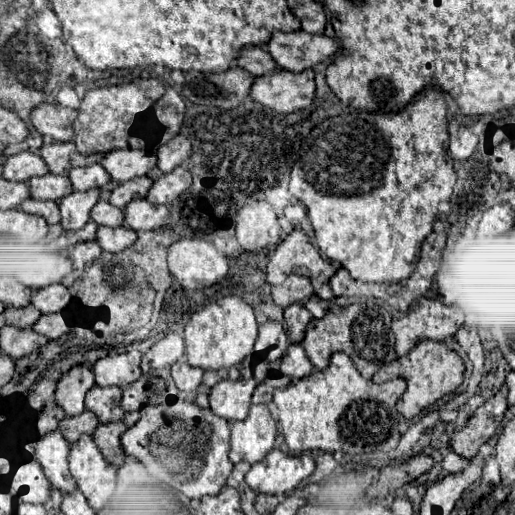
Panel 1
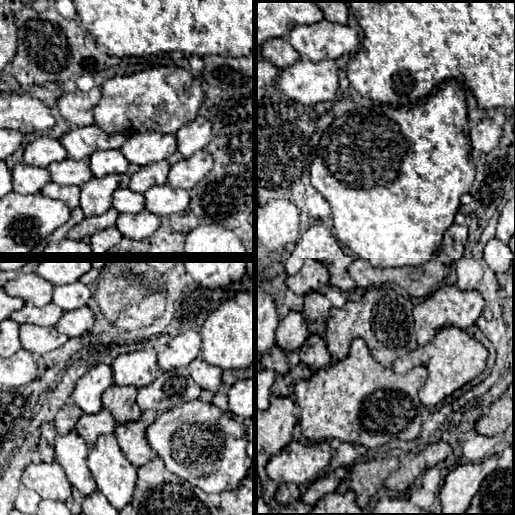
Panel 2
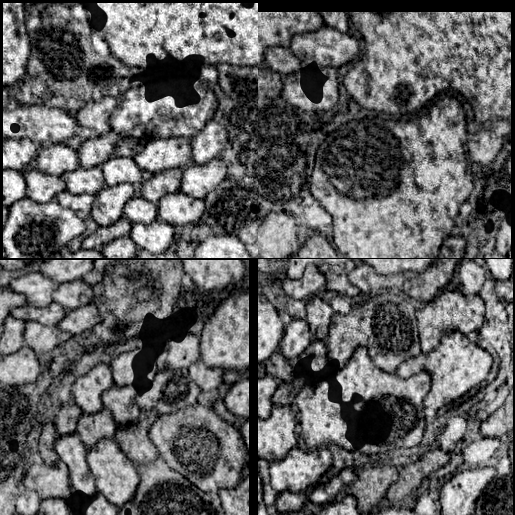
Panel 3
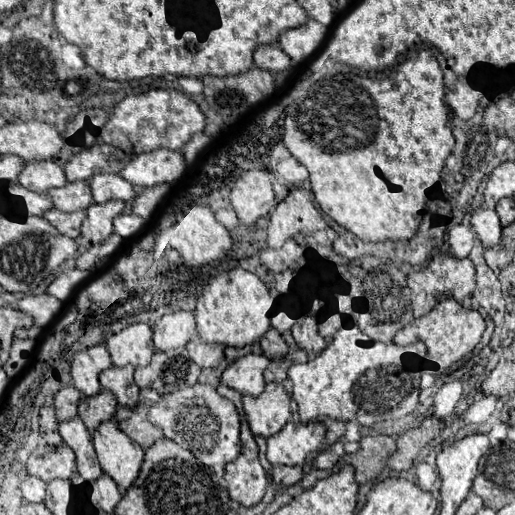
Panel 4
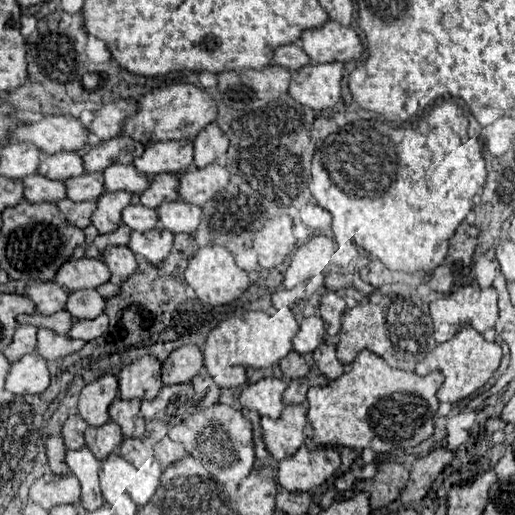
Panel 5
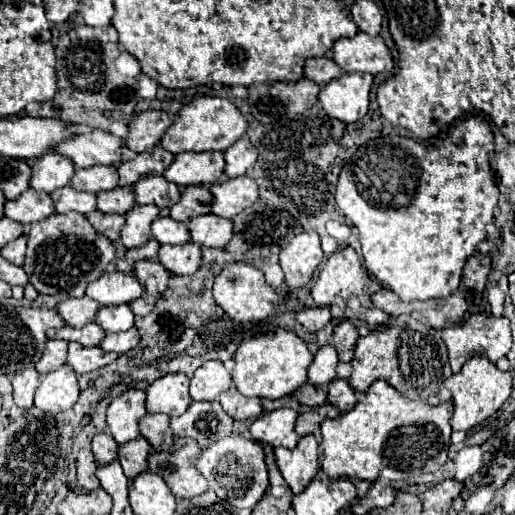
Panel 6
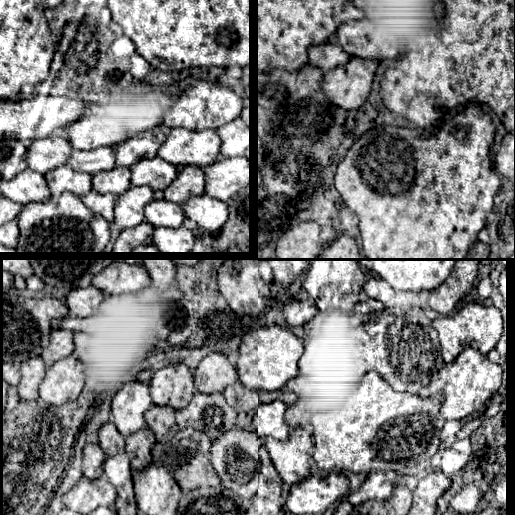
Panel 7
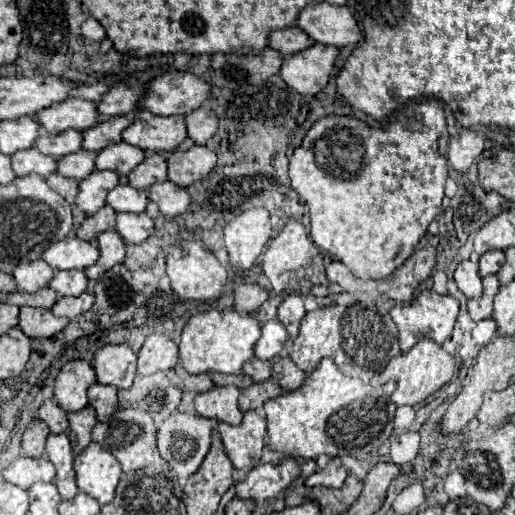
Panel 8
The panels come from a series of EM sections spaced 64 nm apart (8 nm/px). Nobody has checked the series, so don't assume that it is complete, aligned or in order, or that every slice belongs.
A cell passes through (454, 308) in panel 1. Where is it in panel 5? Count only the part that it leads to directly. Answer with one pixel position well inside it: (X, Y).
(467, 307)

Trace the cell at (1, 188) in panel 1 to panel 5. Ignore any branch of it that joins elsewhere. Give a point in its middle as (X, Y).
(37, 188)

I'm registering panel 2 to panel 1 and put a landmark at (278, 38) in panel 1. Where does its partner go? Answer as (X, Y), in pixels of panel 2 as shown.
(296, 30)

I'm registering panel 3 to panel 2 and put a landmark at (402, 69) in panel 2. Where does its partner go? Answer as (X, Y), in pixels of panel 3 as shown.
(400, 77)

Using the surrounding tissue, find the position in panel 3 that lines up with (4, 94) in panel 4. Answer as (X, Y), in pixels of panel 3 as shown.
(34, 80)

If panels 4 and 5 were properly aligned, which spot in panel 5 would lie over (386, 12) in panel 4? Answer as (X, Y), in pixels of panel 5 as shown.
(415, 58)

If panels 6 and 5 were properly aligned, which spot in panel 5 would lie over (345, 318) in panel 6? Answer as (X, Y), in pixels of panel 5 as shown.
(333, 291)

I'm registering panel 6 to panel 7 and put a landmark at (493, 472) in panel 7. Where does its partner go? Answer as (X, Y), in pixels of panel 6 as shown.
(503, 483)

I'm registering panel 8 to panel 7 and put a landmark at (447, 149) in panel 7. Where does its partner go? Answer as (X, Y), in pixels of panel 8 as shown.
(399, 137)

